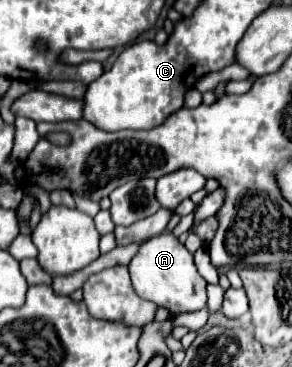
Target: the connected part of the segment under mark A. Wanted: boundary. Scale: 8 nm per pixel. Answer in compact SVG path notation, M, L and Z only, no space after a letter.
M162 233L140 245L140 283L132 283L138 297L166 307L172 317L206 307L206 281L194 265L194 255L172 235Z

